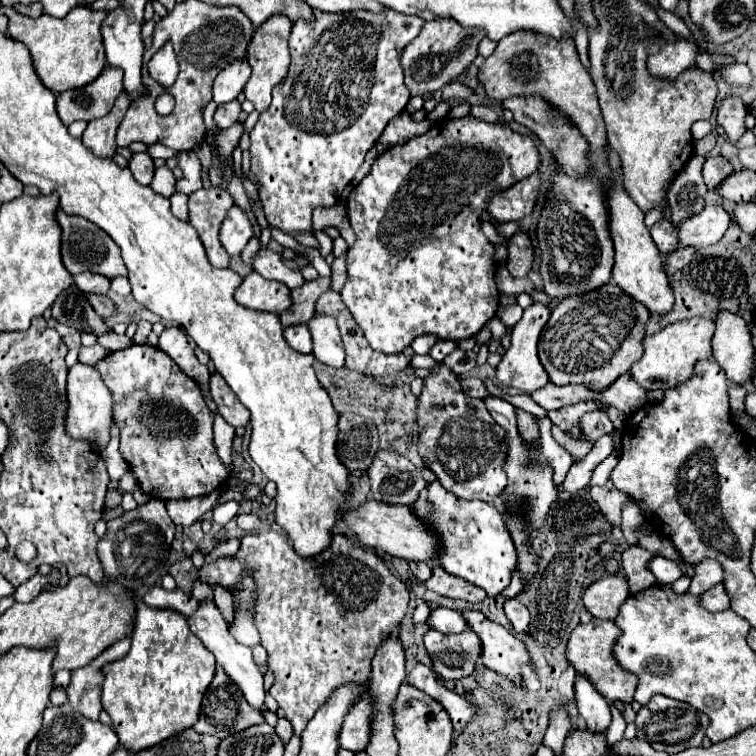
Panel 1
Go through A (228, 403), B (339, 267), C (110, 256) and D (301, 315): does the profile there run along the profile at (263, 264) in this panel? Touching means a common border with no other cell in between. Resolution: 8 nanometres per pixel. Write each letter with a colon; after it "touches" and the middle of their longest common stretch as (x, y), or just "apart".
A: apart
B: apart
C: apart
D: touches (299, 286)

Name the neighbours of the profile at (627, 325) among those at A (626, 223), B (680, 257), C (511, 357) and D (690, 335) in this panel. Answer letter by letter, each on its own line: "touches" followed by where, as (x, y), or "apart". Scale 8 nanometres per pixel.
A: touches (631, 297)
B: apart
C: touches (537, 349)
D: touches (642, 353)

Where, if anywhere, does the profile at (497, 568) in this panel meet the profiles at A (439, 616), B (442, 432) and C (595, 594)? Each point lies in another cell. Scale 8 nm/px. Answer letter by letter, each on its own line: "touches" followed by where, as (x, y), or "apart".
A: apart
B: touches (462, 497)
C: apart

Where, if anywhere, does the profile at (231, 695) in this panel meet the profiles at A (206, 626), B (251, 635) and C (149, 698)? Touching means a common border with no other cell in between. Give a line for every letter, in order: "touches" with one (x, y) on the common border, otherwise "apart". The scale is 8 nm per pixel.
A: touches (241, 693)
B: apart
C: touches (203, 696)

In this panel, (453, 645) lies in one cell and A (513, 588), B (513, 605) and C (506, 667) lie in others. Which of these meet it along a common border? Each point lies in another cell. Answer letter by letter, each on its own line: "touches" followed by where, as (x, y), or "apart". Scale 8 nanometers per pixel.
A: apart
B: apart
C: touches (478, 642)

